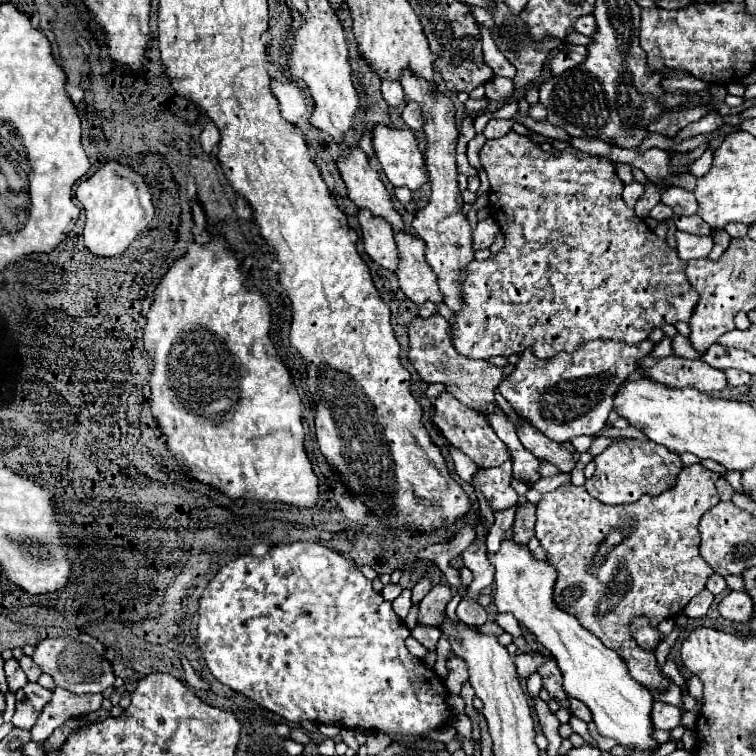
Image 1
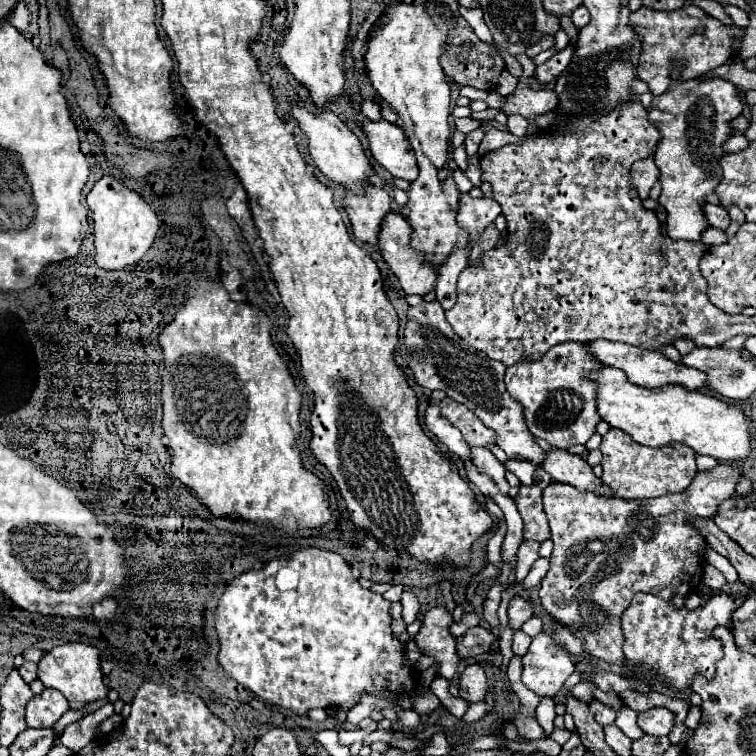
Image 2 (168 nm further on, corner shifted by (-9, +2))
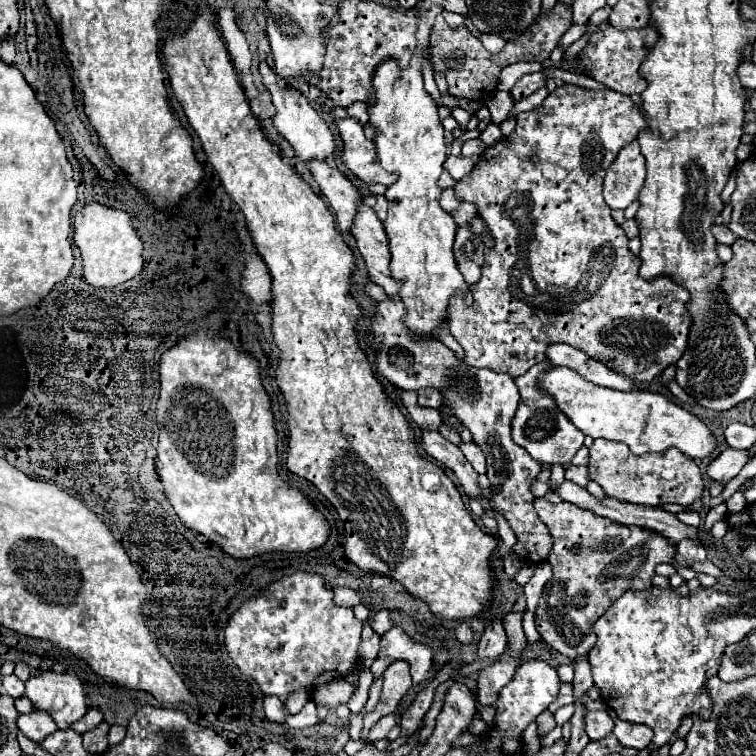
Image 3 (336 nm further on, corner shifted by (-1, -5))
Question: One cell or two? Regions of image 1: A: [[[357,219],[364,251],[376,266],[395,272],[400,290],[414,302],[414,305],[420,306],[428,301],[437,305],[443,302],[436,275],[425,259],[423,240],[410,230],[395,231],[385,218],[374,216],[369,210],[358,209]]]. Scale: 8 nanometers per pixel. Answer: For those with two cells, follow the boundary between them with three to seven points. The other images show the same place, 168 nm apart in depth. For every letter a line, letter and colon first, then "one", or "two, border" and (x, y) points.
A: two, border (394, 230), (393, 240), (398, 257), (395, 271)

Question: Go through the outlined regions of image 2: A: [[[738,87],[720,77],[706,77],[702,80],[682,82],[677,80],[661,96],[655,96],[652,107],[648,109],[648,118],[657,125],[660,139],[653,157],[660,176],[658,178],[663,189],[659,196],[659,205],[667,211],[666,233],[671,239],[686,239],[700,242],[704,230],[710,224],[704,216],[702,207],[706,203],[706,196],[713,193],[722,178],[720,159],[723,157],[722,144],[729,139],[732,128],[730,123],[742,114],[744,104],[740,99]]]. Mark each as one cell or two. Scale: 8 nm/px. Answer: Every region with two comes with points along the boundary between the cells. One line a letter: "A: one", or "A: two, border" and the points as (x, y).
A: one

